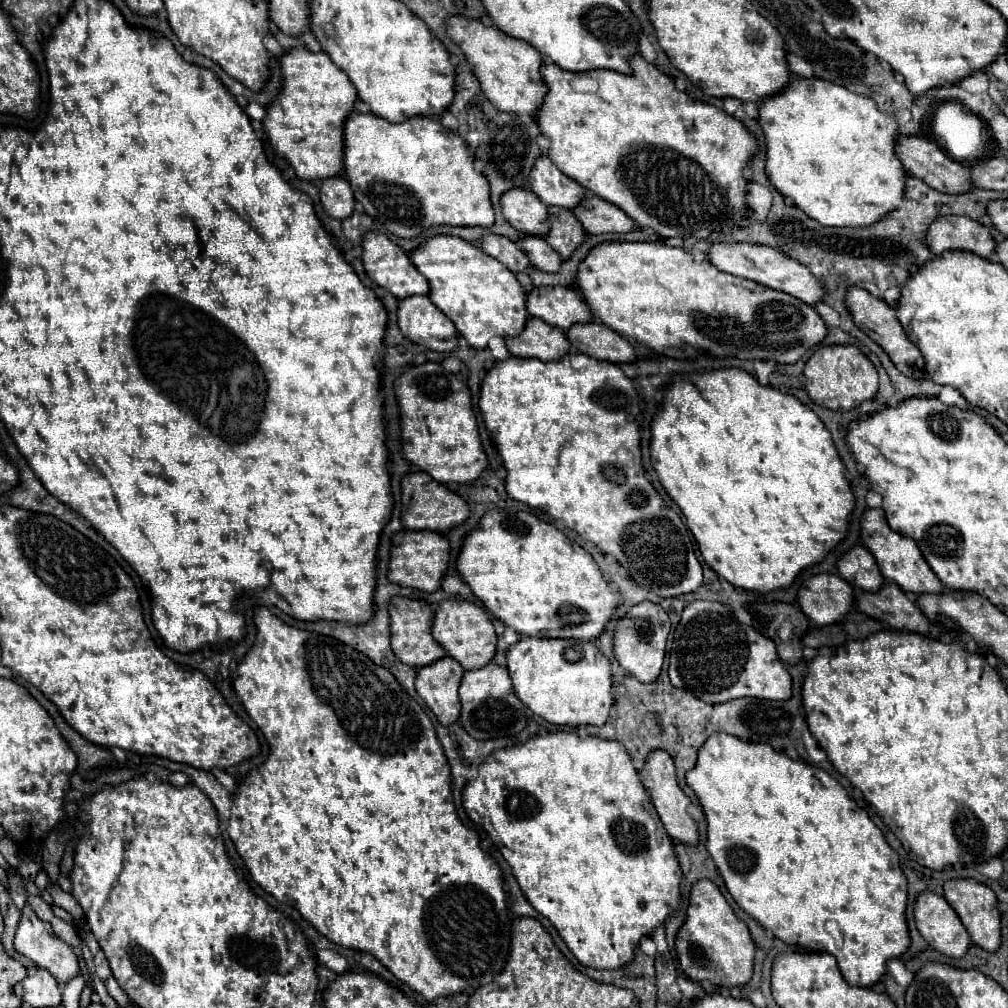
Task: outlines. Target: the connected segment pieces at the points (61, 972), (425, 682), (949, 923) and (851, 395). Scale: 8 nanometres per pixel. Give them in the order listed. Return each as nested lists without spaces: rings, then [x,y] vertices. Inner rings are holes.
[[[27,905],[21,911],[15,951],[31,959],[37,967],[45,967],[57,983],[69,983],[79,975],[79,963],[73,949],[55,937],[51,925],[37,919]]]
[[[441,657],[435,663],[417,669],[415,689],[441,725],[451,725],[459,719],[461,705],[457,687],[463,673],[465,669],[451,657]]]
[[[919,893],[913,907],[915,925],[923,939],[939,953],[963,957],[971,945],[969,933],[963,927],[953,907],[935,893]]]
[[[829,345],[821,347],[811,355],[805,365],[805,389],[813,403],[823,405],[827,409],[853,409],[865,399],[873,399],[877,395],[877,371],[873,363],[861,353],[855,345]]]

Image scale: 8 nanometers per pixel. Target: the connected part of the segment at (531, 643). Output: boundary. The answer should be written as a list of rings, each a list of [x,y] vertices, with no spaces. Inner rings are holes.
[[[523,637],[505,653],[507,671],[513,681],[515,695],[523,705],[527,705],[535,715],[543,717],[553,725],[597,725],[601,727],[609,719],[609,709],[613,705],[611,695],[611,669],[609,659],[603,657],[593,641],[577,639],[535,639]]]

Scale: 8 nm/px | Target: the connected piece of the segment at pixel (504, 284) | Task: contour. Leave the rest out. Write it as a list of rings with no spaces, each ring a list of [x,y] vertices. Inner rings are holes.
[[[435,235],[407,255],[417,271],[429,281],[427,297],[431,303],[453,321],[459,335],[465,337],[471,347],[483,349],[495,335],[515,337],[523,331],[525,319],[529,317],[525,311],[525,291],[513,271],[473,243],[453,235]]]

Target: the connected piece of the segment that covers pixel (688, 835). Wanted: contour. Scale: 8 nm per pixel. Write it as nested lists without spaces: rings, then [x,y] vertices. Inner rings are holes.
[[[655,749],[655,753],[651,753],[651,757],[647,757],[645,761],[645,767],[639,771],[639,777],[641,777],[641,783],[645,787],[645,791],[649,793],[655,809],[657,809],[657,815],[665,827],[665,831],[675,839],[675,841],[681,841],[681,843],[697,843],[697,825],[695,821],[689,817],[687,813],[687,807],[691,805],[691,799],[681,791],[681,787],[677,785],[677,779],[675,779],[675,765],[669,757],[669,753],[663,753],[663,749]]]

